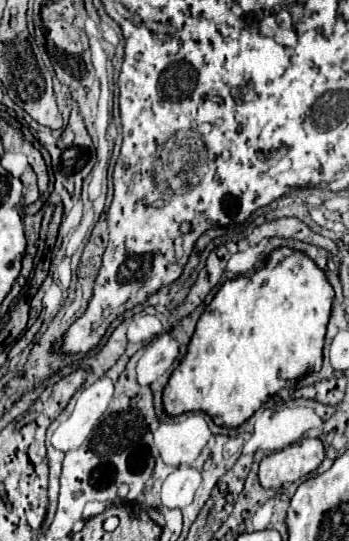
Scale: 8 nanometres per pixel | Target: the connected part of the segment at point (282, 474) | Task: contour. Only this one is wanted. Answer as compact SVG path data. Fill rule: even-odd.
M305 438L279 452L265 456L259 464L259 482L263 488L279 490L283 484L295 482L315 472L325 458L319 438Z

